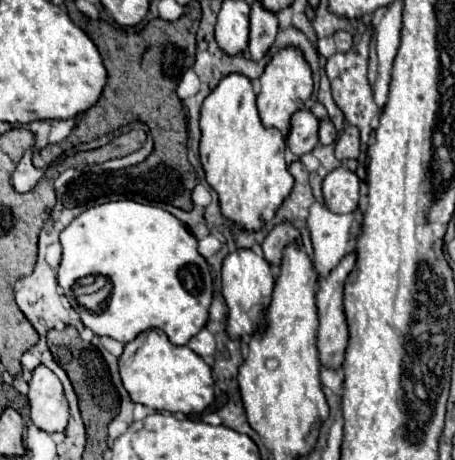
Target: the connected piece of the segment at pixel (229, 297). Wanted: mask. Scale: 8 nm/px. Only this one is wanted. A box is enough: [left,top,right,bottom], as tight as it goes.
[223,248,275,338]

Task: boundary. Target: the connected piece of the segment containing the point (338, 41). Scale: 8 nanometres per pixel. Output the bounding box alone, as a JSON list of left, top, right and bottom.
[333,30,353,52]

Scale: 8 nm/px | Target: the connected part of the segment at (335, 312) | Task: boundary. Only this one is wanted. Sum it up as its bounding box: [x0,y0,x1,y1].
[317,252,355,368]

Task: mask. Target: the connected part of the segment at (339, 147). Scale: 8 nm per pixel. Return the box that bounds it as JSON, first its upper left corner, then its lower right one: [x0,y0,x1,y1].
[335,126,359,160]

